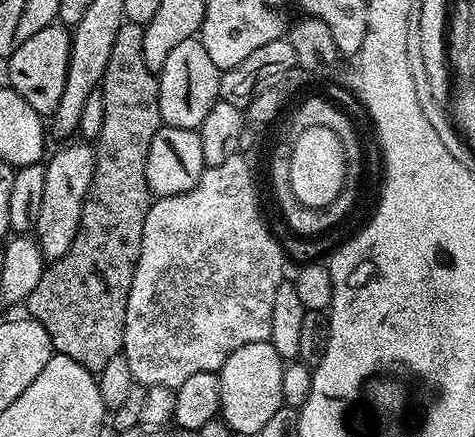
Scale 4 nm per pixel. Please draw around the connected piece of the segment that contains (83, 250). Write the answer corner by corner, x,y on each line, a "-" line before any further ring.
125,20
122,28
118,28
118,37
114,39
114,48
110,52
110,64
106,64
104,80
99,88
99,93
104,95
106,117
102,120
100,137
94,142
96,167
84,200
78,236
74,236
74,244
70,244
66,256
45,265
42,280
38,280
34,292
30,292
26,299
27,305
32,305
31,318
46,328
53,351
70,356
70,360
93,372
106,368
106,363
123,351
126,304
130,284
134,284
138,256
142,252
142,224
146,224
146,212
154,201
146,180
146,156
150,152
150,140
154,140
162,125
160,83
154,71
146,68
146,60
142,60
143,35
144,27
137,22

